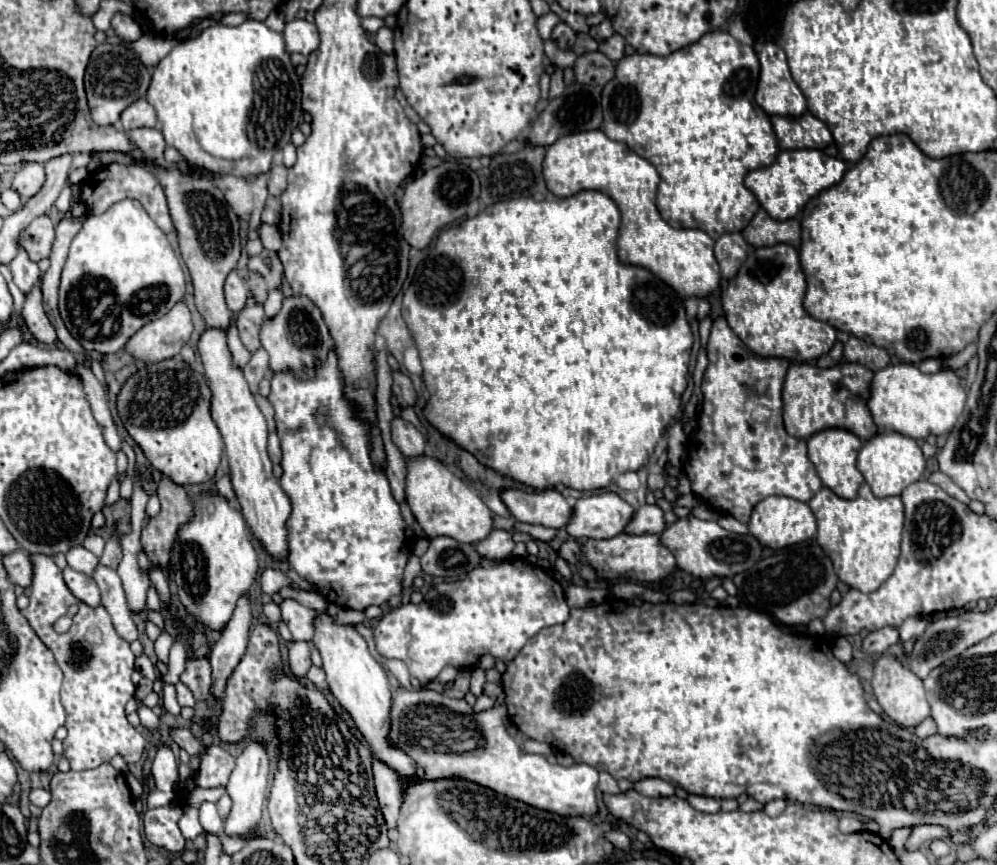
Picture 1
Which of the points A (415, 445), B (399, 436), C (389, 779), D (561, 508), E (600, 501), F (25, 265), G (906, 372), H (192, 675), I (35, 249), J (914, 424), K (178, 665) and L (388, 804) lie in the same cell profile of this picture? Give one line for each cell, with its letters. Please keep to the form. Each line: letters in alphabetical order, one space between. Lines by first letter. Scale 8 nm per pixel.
A B
C L
D
E
F
G J
H
I
K

